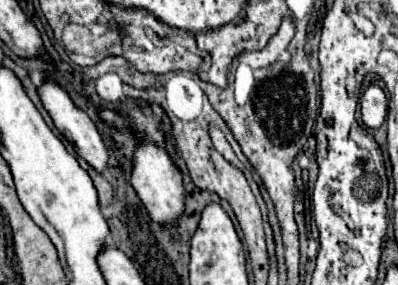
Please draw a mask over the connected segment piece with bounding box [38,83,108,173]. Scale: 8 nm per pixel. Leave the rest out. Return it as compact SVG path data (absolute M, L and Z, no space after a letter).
M42 83L42 85L38 87L38 93L40 93L42 103L44 103L46 111L50 113L56 129L72 143L76 155L82 157L88 165L92 165L98 173L102 173L104 167L108 165L108 149L106 149L106 145L104 145L98 129L96 129L96 125L92 123L92 119L90 119L82 109L78 109L78 107L72 103L70 95L68 95L62 87L58 87L56 83Z

